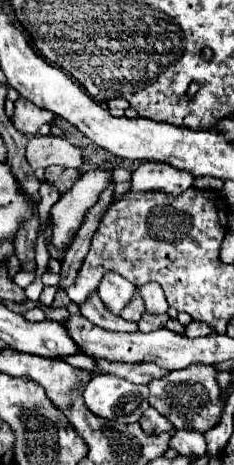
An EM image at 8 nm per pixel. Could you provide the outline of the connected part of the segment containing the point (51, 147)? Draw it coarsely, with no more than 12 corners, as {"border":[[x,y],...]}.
{"border":[[53,134],[29,140],[33,168],[81,168],[79,146]]}

